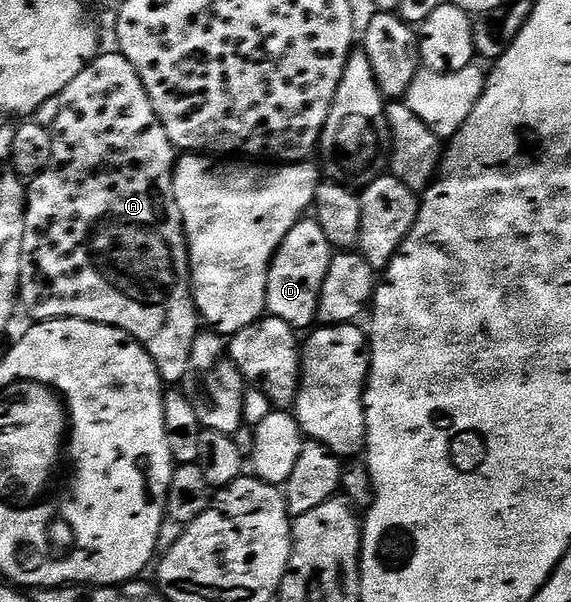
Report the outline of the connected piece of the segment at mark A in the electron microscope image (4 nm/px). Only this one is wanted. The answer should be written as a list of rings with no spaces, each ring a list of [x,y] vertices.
[[[117,51],[105,53],[86,65],[84,71],[80,71],[80,75],[76,75],[76,79],[72,79],[72,83],[68,83],[68,87],[64,87],[64,91],[58,96],[60,115],[56,115],[56,123],[50,129],[52,159],[40,175],[32,178],[26,191],[26,230],[24,247],[20,247],[18,300],[21,312],[26,312],[31,317],[29,320],[34,323],[71,317],[123,329],[133,341],[142,344],[144,351],[148,351],[163,382],[174,387],[182,382],[188,371],[192,343],[200,332],[198,308],[194,305],[194,290],[190,287],[190,250],[186,243],[186,231],[182,228],[178,201],[174,197],[176,150],[172,139],[168,139],[168,131],[164,131],[164,123],[158,121],[156,111],[152,107],[152,99],[148,99],[144,83],[140,83],[140,75],[136,75],[136,67],[132,67],[132,63],[128,63],[128,59]]]

